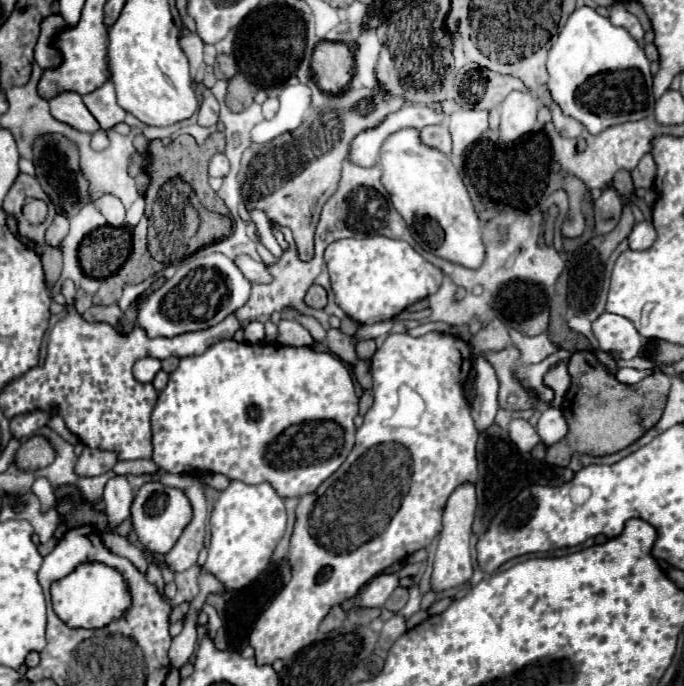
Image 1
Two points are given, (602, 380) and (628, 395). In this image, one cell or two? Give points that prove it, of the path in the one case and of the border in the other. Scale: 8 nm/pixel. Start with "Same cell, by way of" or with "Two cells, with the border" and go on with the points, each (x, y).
Same cell, by way of (601, 386)

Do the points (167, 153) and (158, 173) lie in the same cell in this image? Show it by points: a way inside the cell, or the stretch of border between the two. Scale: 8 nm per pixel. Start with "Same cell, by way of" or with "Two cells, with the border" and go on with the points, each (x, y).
Same cell, by way of (159, 163)

